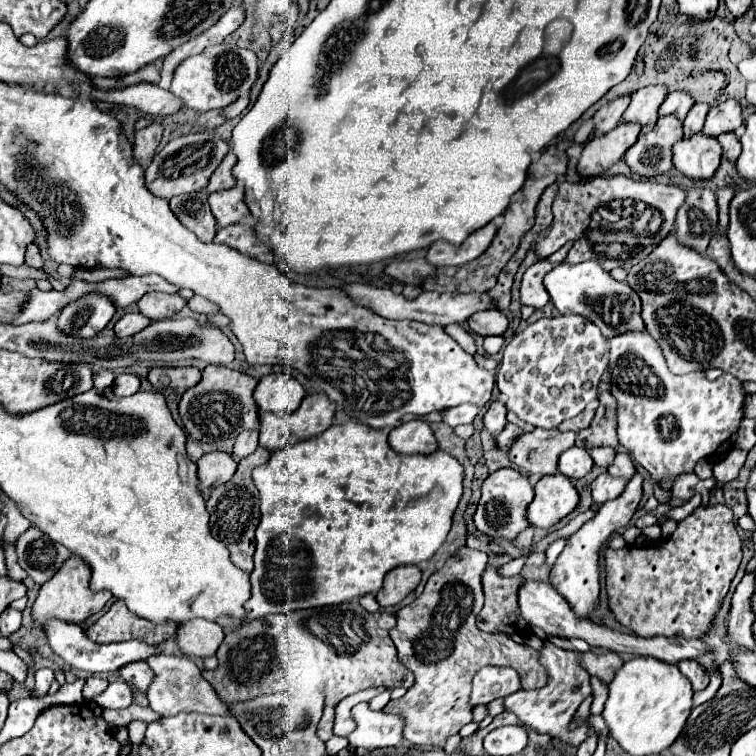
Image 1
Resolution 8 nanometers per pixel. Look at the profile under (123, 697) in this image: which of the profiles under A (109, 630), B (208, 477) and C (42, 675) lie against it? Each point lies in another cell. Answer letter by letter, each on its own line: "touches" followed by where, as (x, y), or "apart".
A: apart
B: apart
C: apart

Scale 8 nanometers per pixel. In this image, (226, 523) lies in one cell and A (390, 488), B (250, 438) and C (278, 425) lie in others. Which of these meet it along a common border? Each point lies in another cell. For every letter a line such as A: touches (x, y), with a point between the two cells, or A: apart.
A: touches (259, 498)
B: touches (250, 454)
C: touches (265, 448)

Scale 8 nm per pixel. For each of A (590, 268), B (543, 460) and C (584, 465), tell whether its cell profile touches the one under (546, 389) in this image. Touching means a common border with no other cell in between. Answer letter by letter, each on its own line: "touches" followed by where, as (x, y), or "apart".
A: touches (587, 320)
B: touches (546, 428)
C: apart

